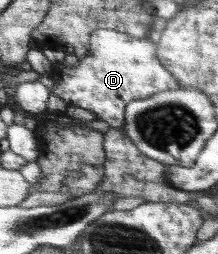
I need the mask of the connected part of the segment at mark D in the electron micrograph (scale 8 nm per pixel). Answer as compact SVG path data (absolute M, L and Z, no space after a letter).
M99 29L90 34L88 53L74 67L63 62L54 64L49 78L53 80L50 90L65 104L90 110L99 123L103 120L110 128L124 130L125 107L132 100L143 100L159 92L178 88L178 81L156 55L156 44L148 37L129 36L124 32Z

